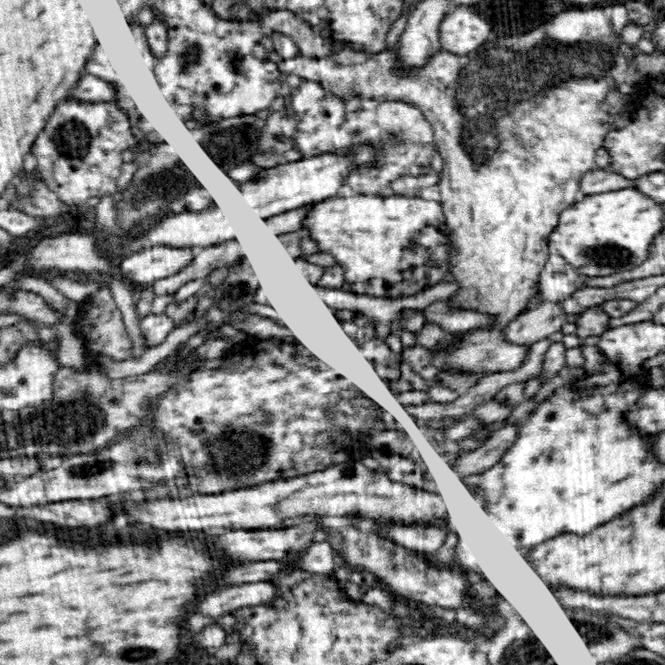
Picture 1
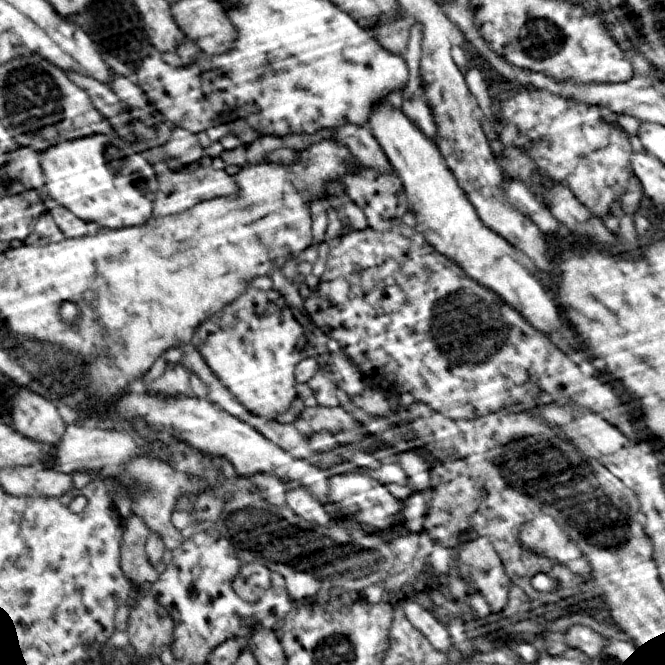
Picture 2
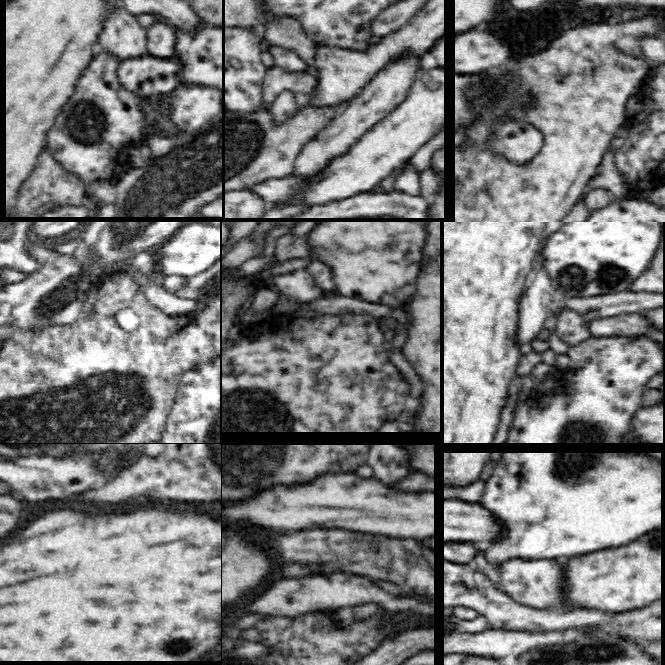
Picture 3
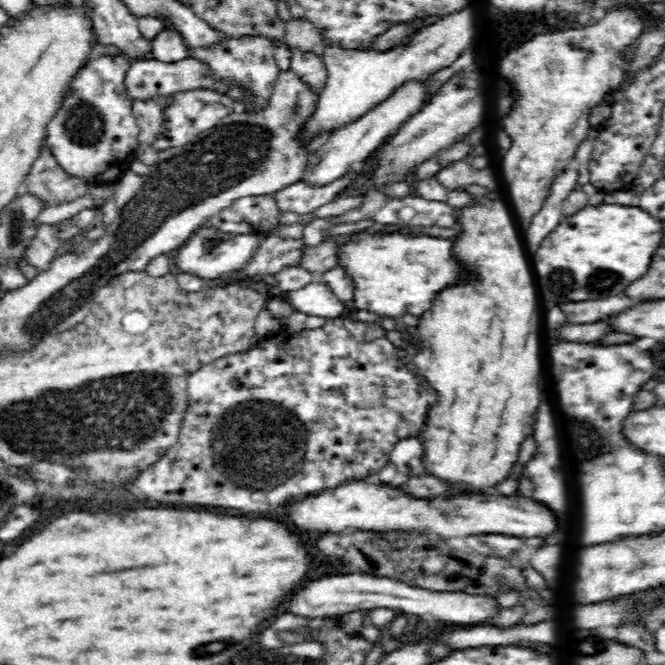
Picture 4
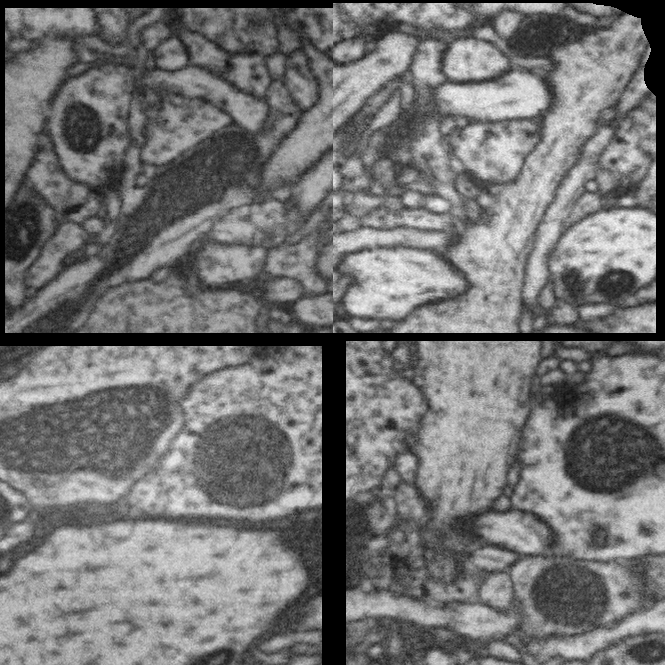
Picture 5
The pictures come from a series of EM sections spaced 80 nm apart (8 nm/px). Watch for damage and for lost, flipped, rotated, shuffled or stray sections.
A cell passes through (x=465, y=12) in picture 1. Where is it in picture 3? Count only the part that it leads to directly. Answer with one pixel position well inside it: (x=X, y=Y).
(x=472, y=53)

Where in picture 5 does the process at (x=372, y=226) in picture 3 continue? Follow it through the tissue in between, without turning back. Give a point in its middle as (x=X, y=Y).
(x=388, y=282)

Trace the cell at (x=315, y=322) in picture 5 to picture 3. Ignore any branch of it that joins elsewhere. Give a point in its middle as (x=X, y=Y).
(x=299, y=284)

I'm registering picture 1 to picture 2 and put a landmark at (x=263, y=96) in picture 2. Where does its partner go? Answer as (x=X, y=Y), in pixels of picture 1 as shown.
(x=585, y=409)

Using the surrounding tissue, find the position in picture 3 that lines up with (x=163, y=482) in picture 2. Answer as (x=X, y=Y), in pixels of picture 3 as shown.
(x=326, y=102)

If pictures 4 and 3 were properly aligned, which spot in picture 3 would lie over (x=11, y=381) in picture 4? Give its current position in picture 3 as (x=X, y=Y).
(x=5, y=380)

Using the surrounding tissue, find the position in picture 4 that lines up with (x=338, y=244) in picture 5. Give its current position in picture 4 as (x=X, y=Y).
(x=358, y=241)

